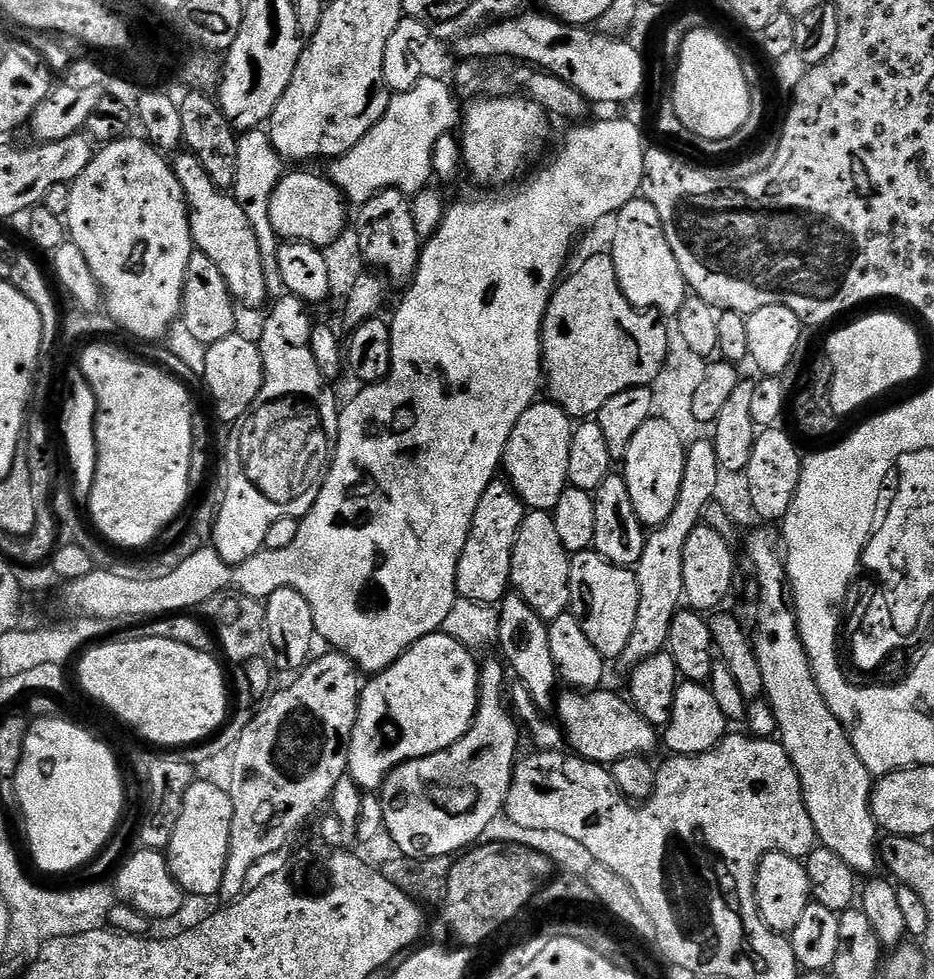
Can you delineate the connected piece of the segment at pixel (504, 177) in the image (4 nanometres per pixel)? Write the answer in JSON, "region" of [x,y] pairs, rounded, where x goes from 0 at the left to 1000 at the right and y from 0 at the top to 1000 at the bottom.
{"region":[[[548,97],[552,98],[535,98],[532,102],[511,101],[505,104],[511,106],[503,107],[496,115],[495,168],[512,187],[518,188],[514,190],[547,189],[569,163],[579,162],[577,159],[587,147],[587,138],[591,135],[587,128],[588,115],[580,107],[566,102],[564,97]]]}

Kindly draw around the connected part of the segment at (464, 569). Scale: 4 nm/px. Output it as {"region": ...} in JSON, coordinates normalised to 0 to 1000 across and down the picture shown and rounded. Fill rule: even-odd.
{"region":[[[532,488],[525,496],[520,496],[520,505],[516,505],[512,521],[507,521],[507,533],[503,537],[499,558],[490,570],[488,603],[493,611],[531,619],[545,608],[550,554],[555,550],[555,541],[562,526],[561,515],[547,494]]]}

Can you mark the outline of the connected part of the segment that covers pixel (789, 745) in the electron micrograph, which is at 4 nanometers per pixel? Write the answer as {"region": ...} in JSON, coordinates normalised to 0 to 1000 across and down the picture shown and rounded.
{"region":[[[822,537],[806,538],[794,556],[809,587],[809,609],[814,612],[809,617],[807,657],[812,680],[816,680],[818,711],[832,735],[833,755],[857,796],[875,859],[893,868],[916,892],[934,891],[938,883],[940,887],[940,843],[934,835],[936,794],[927,787],[923,774],[919,774],[901,737],[884,721],[880,705],[876,705],[854,644],[852,616],[837,560],[832,544],[830,547],[825,541]]]}

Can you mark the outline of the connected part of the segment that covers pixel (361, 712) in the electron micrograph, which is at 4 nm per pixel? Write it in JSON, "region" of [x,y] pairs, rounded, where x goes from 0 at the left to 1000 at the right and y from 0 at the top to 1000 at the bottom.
{"region":[[[473,645],[463,646],[389,700],[372,785],[387,807],[401,810],[410,805],[412,793],[427,780],[469,770],[505,745],[514,723],[516,694],[505,670],[509,669],[495,656]]]}

